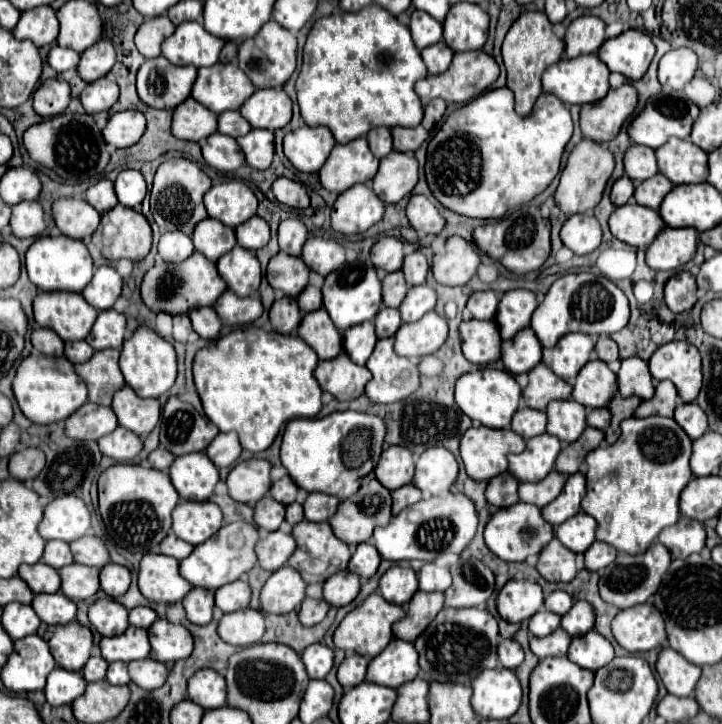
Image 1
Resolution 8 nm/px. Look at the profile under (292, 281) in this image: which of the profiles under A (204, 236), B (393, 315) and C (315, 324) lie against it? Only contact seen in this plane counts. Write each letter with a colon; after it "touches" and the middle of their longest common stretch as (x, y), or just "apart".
A: apart
B: apart
C: apart

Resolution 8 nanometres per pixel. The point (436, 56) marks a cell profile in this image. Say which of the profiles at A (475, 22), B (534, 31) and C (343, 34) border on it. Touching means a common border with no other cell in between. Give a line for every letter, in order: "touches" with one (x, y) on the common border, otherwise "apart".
A: touches (448, 45)
B: apart
C: touches (424, 62)

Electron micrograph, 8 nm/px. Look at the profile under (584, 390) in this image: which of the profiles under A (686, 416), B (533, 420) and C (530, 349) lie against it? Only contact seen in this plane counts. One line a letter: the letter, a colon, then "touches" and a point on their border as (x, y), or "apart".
A: apart
B: apart
C: apart

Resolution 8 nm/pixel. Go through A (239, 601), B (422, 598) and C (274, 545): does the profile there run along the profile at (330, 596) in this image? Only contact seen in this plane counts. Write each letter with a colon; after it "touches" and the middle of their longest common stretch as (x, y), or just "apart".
A: apart
B: apart
C: apart

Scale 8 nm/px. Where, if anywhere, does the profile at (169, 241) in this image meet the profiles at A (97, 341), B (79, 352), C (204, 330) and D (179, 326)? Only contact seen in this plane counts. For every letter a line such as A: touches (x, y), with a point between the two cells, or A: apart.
A: apart
B: apart
C: apart
D: apart

